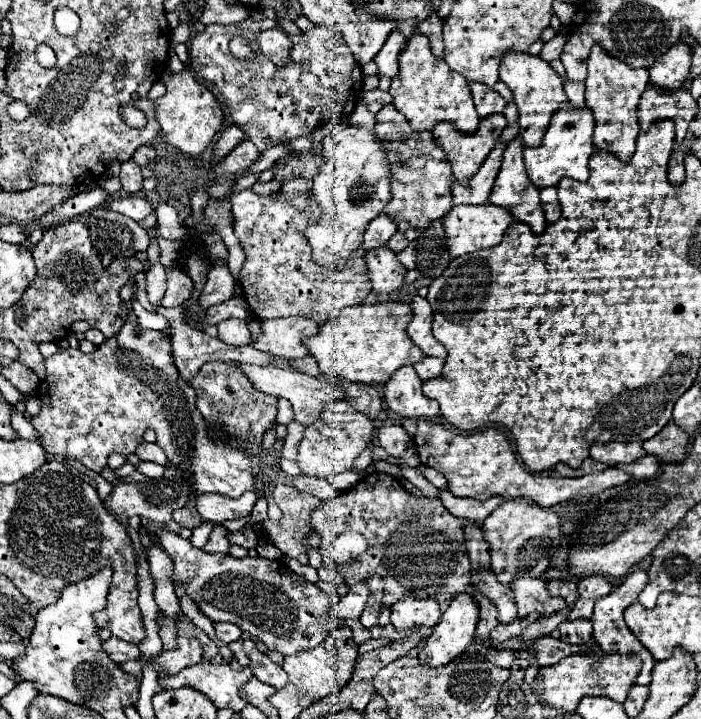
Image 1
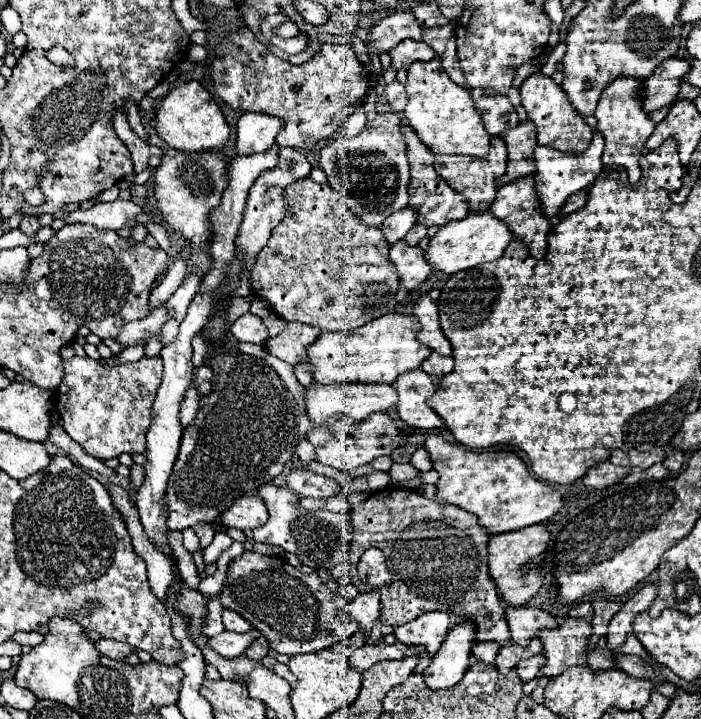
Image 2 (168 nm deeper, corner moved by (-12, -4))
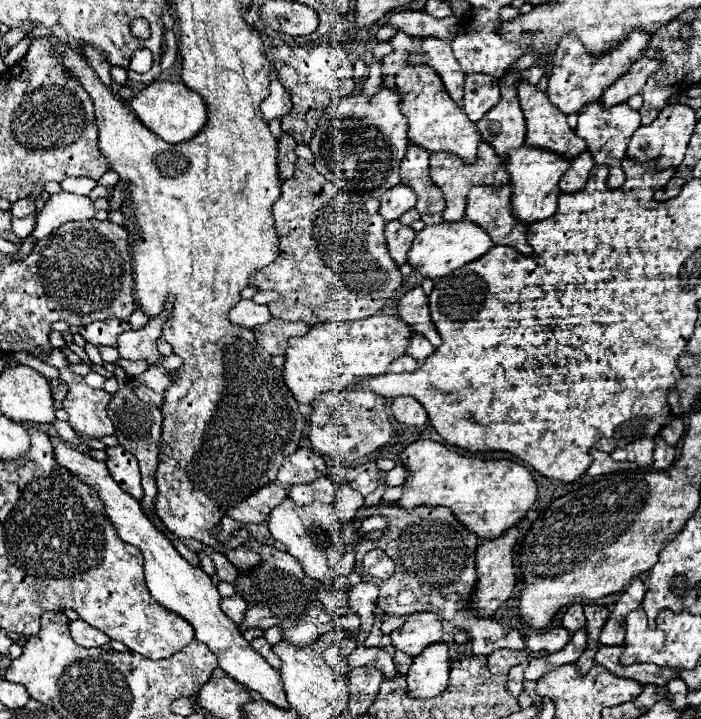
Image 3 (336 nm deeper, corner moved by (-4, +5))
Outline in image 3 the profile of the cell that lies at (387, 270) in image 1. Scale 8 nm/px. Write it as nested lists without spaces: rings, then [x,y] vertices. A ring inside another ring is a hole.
[[[400,221],[386,225],[388,251],[390,251],[392,259],[396,261],[396,265],[404,265],[408,261],[406,257],[408,257],[408,249],[412,245],[412,239],[414,239],[412,227],[404,227]]]

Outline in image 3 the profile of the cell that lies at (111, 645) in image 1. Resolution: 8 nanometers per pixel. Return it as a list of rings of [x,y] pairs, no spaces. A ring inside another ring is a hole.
[[[78,619],[70,623],[70,635],[72,639],[82,645],[82,647],[104,647],[110,643],[110,637],[104,635],[102,631],[90,627],[86,621]]]

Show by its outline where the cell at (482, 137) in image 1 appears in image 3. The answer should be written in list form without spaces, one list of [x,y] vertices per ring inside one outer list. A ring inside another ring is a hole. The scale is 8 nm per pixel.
[[[486,141],[480,143],[478,147],[478,157],[474,163],[466,163],[456,155],[448,155],[448,153],[436,153],[430,155],[430,177],[432,181],[444,191],[444,199],[446,199],[446,211],[444,211],[444,221],[458,221],[460,217],[464,217],[466,211],[466,195],[470,191],[470,187],[474,185],[504,185],[510,181],[508,171],[504,169],[504,161],[502,157],[496,155],[494,147]]]

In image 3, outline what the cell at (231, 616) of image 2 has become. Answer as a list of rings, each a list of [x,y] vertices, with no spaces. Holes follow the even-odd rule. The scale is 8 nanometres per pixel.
[[[232,595],[232,597],[224,597],[220,601],[220,607],[226,613],[226,617],[230,617],[234,623],[240,623],[246,611],[246,601],[240,595]]]

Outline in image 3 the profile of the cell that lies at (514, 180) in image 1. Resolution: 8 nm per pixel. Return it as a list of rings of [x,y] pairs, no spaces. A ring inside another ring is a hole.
[[[506,183],[502,187],[494,187],[494,185],[492,187],[486,187],[486,185],[472,187],[470,193],[468,193],[466,219],[470,219],[470,221],[478,223],[480,227],[484,227],[496,245],[514,247],[522,255],[530,255],[534,251],[530,247],[530,243],[526,241],[528,225],[522,223],[520,219],[516,219],[516,215],[514,215],[514,209],[512,209],[512,185],[510,183]]]

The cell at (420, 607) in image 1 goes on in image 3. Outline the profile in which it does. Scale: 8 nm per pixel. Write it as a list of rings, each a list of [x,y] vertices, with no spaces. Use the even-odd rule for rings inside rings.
[[[432,611],[408,615],[406,623],[400,629],[392,631],[390,637],[396,649],[416,657],[424,647],[442,639],[442,623],[440,617]]]

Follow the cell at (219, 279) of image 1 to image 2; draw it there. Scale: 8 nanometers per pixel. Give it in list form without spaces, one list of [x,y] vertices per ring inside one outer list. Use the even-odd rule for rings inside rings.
[[[280,148],[280,158],[278,158],[278,164],[260,174],[256,178],[256,182],[252,184],[250,192],[248,192],[248,200],[246,200],[246,210],[244,210],[244,220],[242,220],[242,226],[238,230],[238,238],[236,238],[236,248],[242,248],[246,250],[246,258],[244,258],[244,272],[240,276],[240,286],[236,288],[236,296],[248,296],[250,294],[250,280],[248,280],[248,274],[256,262],[256,254],[264,248],[264,244],[268,242],[270,238],[270,232],[276,224],[280,224],[280,220],[284,218],[284,212],[288,210],[286,206],[286,200],[284,200],[284,192],[288,188],[288,184],[296,182],[298,178],[306,178],[310,176],[310,162],[306,160],[306,156],[294,148]]]

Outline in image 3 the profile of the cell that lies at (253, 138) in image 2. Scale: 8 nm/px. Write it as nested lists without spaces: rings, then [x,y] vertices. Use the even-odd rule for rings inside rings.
[[[274,79],[270,83],[270,95],[260,103],[260,111],[262,111],[262,119],[266,123],[270,123],[272,119],[282,119],[284,115],[288,115],[292,109],[292,101],[286,95],[286,89],[282,87],[282,83],[278,79]]]

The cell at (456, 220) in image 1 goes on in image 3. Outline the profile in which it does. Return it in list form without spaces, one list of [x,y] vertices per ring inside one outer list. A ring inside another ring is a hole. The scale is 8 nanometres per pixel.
[[[460,219],[460,221],[442,221],[438,225],[426,225],[422,231],[416,233],[414,243],[408,251],[408,263],[422,273],[424,277],[444,277],[452,273],[454,269],[478,259],[492,247],[490,235],[478,227],[478,223],[472,223],[470,219]]]

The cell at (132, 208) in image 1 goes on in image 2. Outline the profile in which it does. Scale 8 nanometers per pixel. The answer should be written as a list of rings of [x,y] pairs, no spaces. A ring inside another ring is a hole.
[[[114,200],[114,202],[98,202],[88,210],[74,210],[66,214],[66,224],[92,224],[104,230],[120,230],[126,220],[142,214],[142,208],[134,202],[126,200]]]

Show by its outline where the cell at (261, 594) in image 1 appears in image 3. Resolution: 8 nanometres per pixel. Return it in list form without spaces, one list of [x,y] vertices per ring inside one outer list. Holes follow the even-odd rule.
[[[248,537],[242,545],[256,551],[262,559],[250,571],[238,571],[236,587],[246,601],[262,603],[272,611],[272,615],[278,617],[278,627],[282,629],[284,641],[292,645],[308,645],[308,643],[314,643],[324,633],[330,633],[338,627],[340,617],[332,617],[326,611],[324,603],[318,599],[316,589],[322,585],[304,573],[298,559],[294,559],[286,551],[278,551],[276,547],[262,545],[252,537]]]

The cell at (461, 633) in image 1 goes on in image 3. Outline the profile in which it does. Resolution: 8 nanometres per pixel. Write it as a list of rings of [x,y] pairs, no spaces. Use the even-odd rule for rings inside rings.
[[[432,643],[432,647],[426,647],[420,655],[414,657],[410,671],[406,675],[408,679],[408,691],[414,697],[436,697],[440,691],[444,691],[448,679],[450,679],[450,655],[448,655],[448,643]]]

